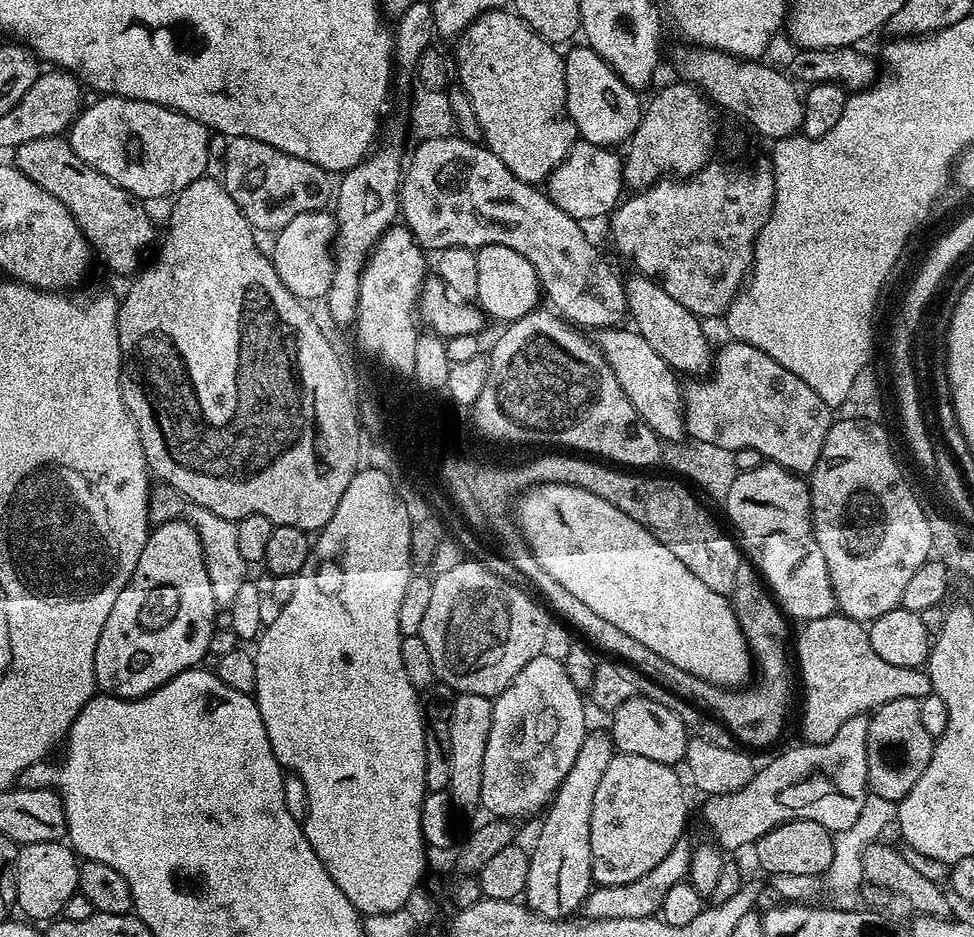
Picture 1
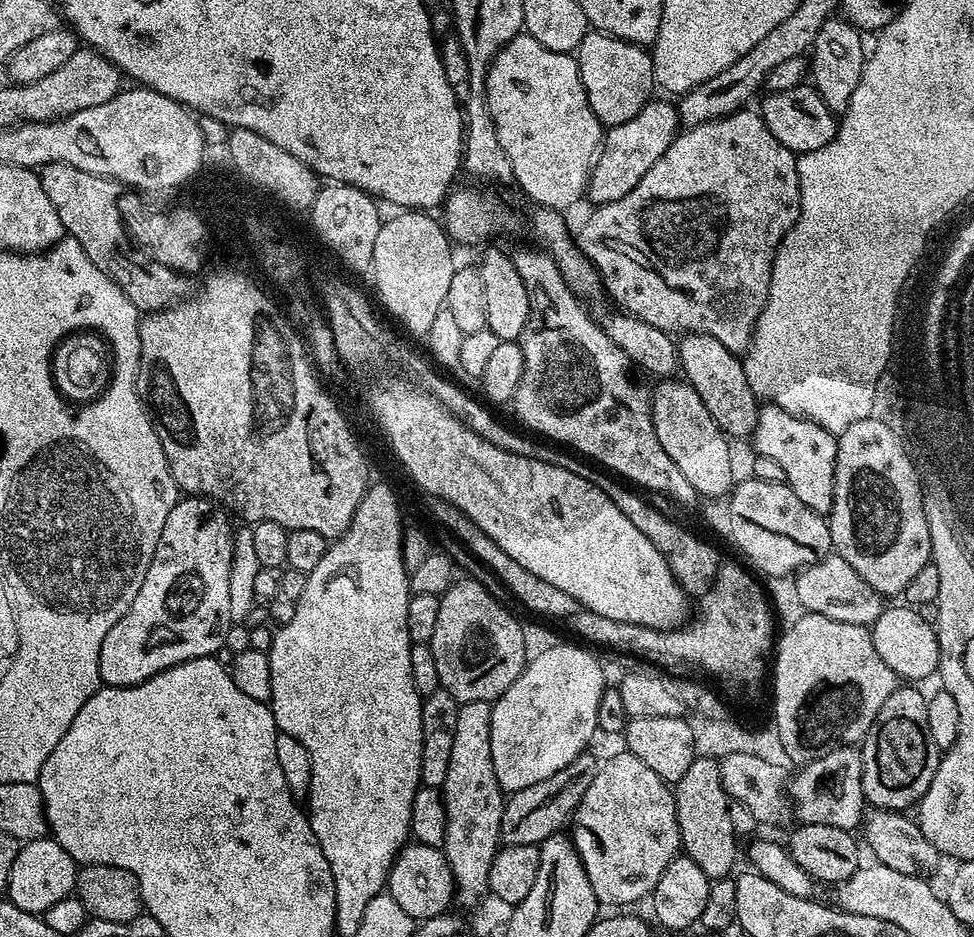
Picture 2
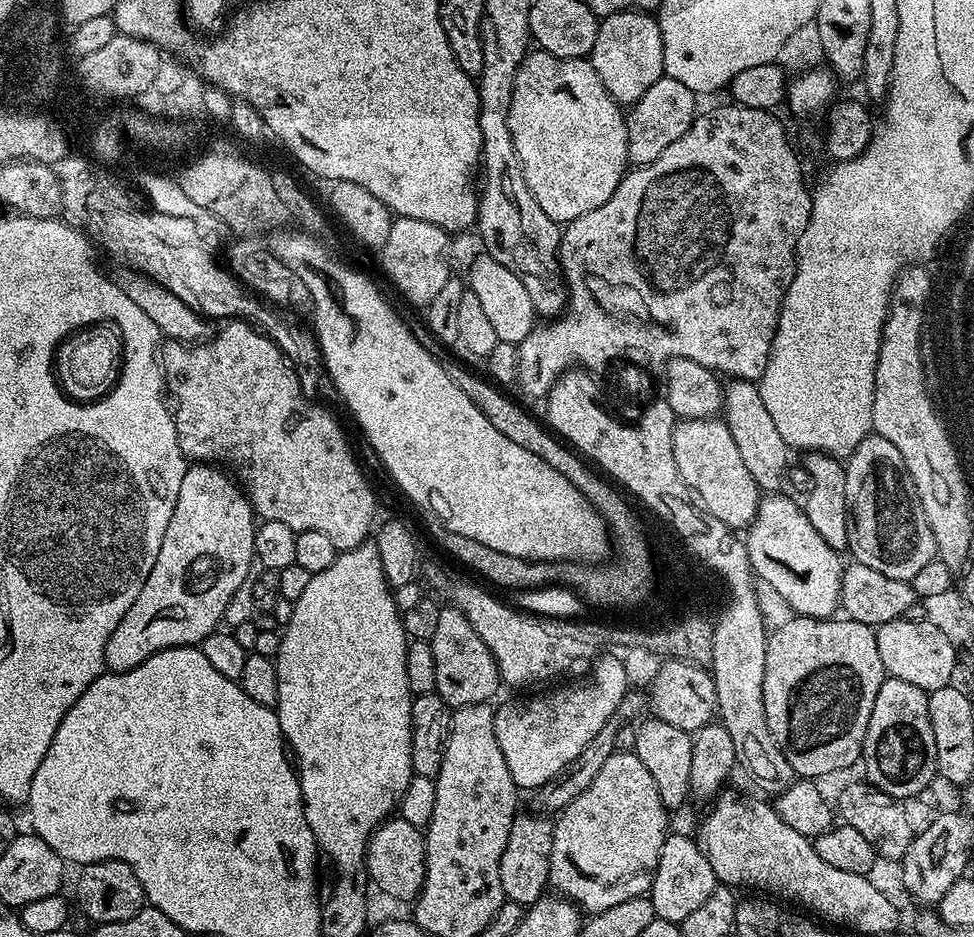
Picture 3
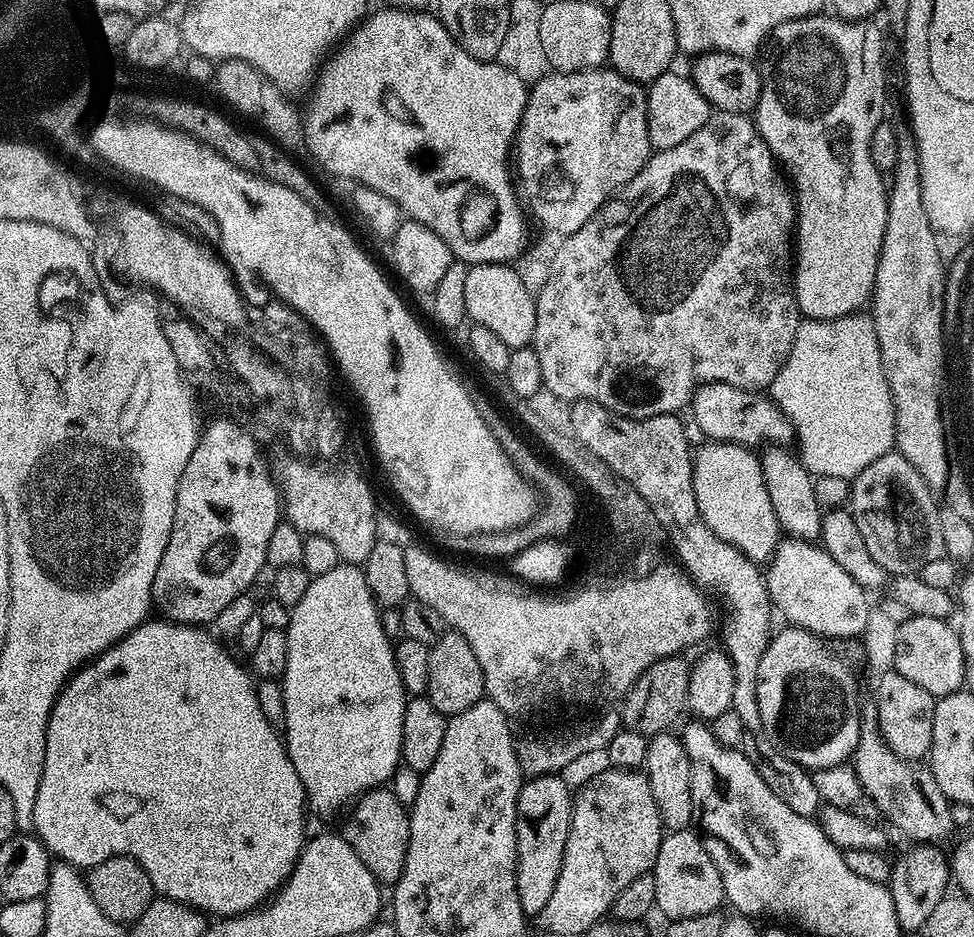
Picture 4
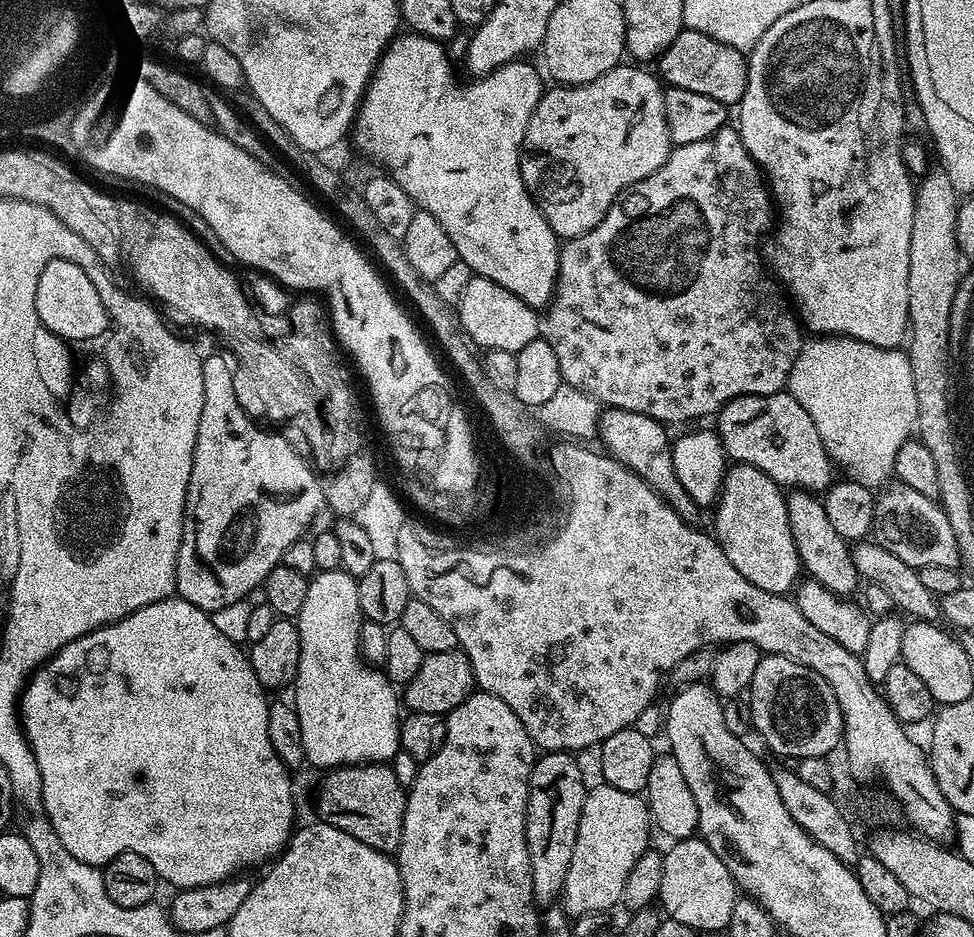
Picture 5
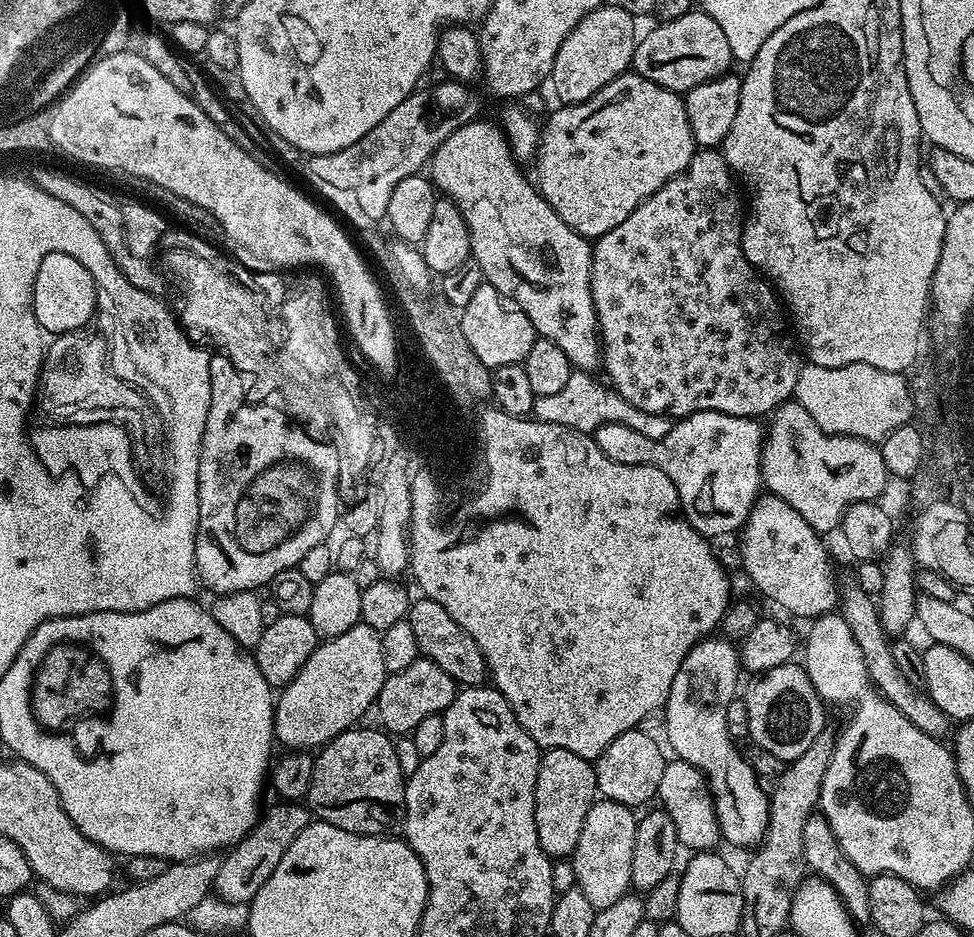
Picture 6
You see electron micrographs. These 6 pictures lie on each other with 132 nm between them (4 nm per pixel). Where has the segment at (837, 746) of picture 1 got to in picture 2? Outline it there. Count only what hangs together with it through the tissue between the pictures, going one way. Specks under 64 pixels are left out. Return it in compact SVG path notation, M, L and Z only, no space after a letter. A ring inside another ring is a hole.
M856 746L832 748L825 756L820 756L803 765L800 772L790 780L790 808L800 824L821 824L838 826L849 830L861 827L866 814L866 801L862 790L862 766L864 758Z

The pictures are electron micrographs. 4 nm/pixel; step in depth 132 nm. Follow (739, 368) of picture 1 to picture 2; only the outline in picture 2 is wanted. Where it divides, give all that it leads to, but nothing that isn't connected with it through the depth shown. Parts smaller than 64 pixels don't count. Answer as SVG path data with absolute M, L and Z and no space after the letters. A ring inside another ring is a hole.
M765 403L758 414L756 429L750 443L756 455L774 458L786 470L786 482L810 506L810 510L827 514L832 508L834 494L834 468L838 458L837 433L826 430L805 416L795 416L778 405Z

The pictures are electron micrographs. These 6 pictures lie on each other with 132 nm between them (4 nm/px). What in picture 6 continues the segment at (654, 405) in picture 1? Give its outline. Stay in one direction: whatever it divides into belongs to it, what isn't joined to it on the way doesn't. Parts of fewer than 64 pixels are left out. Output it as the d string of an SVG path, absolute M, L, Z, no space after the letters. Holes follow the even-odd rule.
M771 494L761 495L742 527L743 534L740 556L744 559L744 572L766 599L807 618L827 616L837 607L838 584L836 588L828 548L820 541L821 533L814 531L794 506Z

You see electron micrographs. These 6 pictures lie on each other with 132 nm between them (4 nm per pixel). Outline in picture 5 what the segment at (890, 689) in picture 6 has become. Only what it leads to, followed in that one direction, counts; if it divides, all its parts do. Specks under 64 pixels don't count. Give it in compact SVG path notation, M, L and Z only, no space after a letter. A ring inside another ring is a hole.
M792 490L787 493L786 501L790 518L790 534L798 550L801 569L836 596L851 597L856 584L858 588L861 583L860 575L856 572L852 561L849 541L844 540L842 534L834 530L830 518L826 518L823 499L817 498L810 492Z

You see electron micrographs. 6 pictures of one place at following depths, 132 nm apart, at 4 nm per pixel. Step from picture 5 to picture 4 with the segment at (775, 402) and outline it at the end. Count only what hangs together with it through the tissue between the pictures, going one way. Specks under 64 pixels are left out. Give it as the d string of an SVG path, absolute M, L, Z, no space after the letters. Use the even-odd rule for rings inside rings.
M722 382L702 384L692 396L690 413L700 432L712 442L745 446L788 446L793 443L792 423L773 402L771 395L760 390L730 386Z

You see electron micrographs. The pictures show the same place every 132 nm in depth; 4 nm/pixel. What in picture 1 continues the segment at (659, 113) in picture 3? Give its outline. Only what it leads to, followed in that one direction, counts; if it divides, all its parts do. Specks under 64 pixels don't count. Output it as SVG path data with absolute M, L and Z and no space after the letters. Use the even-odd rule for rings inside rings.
M577 139L571 150L566 154L566 158L554 169L546 181L546 191L554 202L554 206L558 206L558 210L566 210L566 214L570 214L570 218L581 222L596 220L599 216L604 215L607 217L616 205L621 203L620 191L625 191L625 188L624 162L621 153L581 139Z

